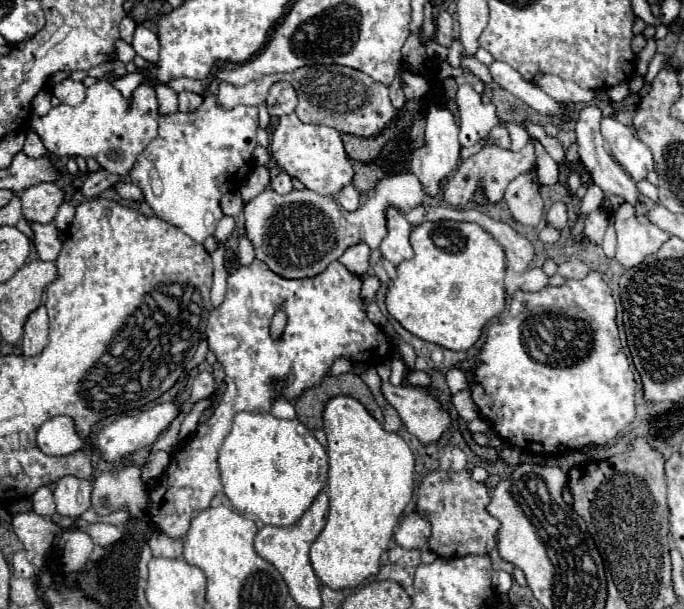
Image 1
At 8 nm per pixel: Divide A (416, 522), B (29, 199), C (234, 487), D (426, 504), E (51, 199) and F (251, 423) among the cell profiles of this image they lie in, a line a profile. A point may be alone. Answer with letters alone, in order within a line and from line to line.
A
B E
C F
D

